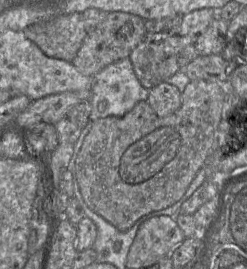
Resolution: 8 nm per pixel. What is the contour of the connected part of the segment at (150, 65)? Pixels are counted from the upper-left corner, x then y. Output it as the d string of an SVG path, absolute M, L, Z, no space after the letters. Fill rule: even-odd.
M174 35L162 42L143 40L139 43L128 57L142 86L150 90L180 71L178 55L184 47L194 43L195 37Z

